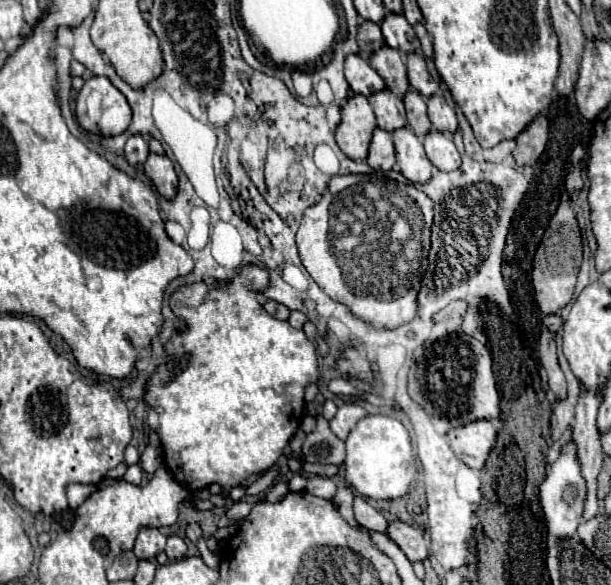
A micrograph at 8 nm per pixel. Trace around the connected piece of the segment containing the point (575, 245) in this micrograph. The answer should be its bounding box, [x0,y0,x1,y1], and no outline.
[532,198,582,314]

